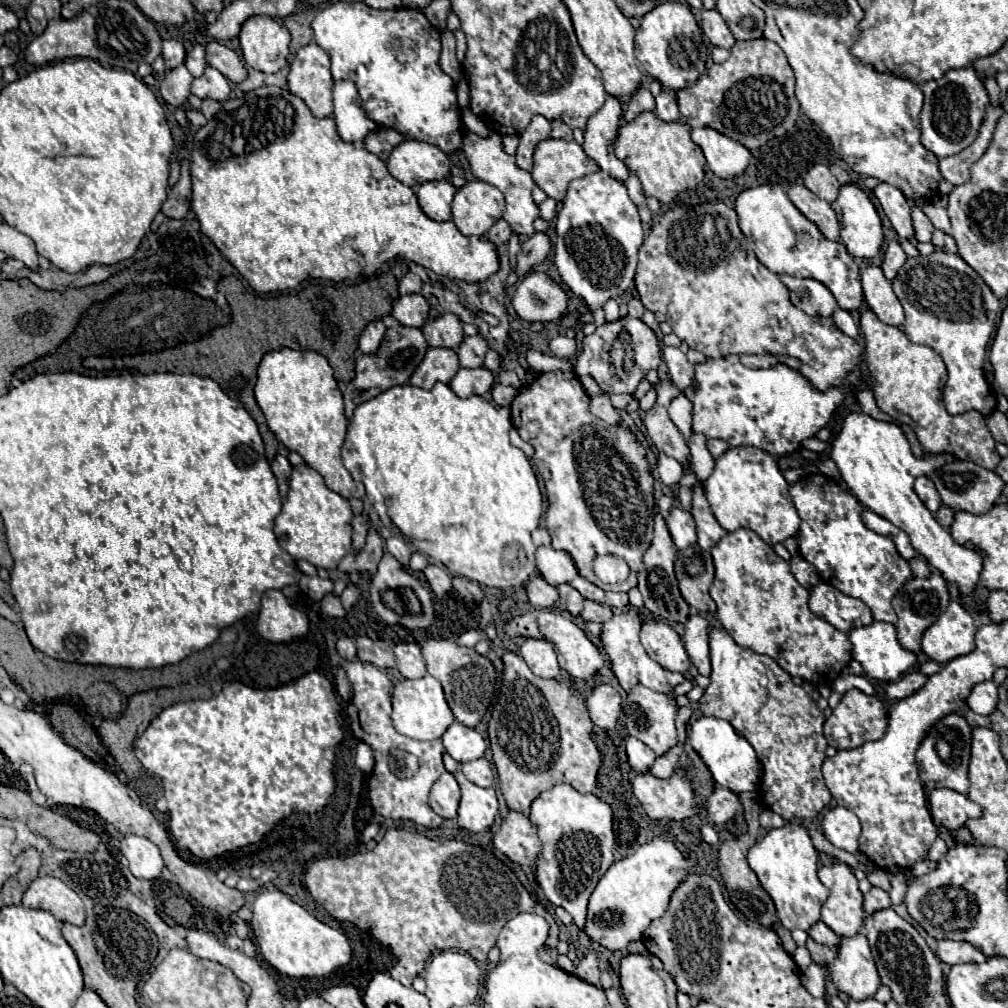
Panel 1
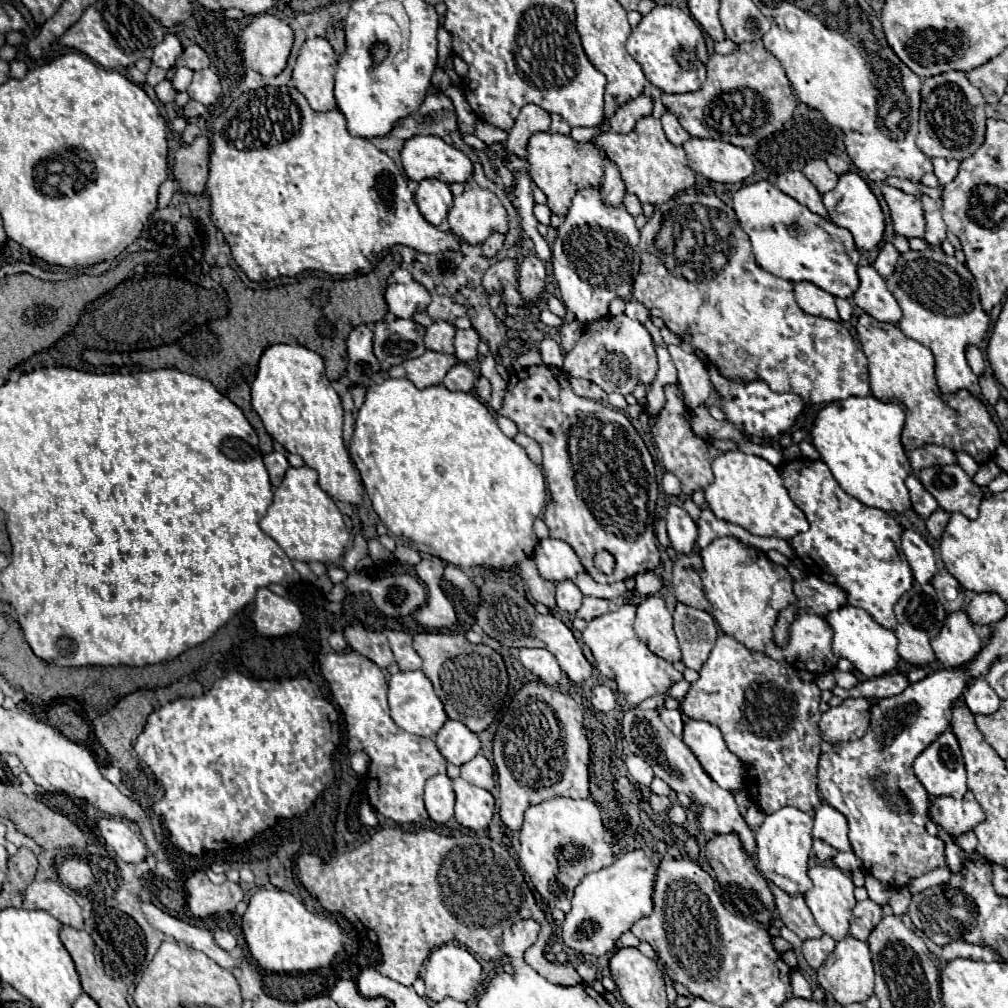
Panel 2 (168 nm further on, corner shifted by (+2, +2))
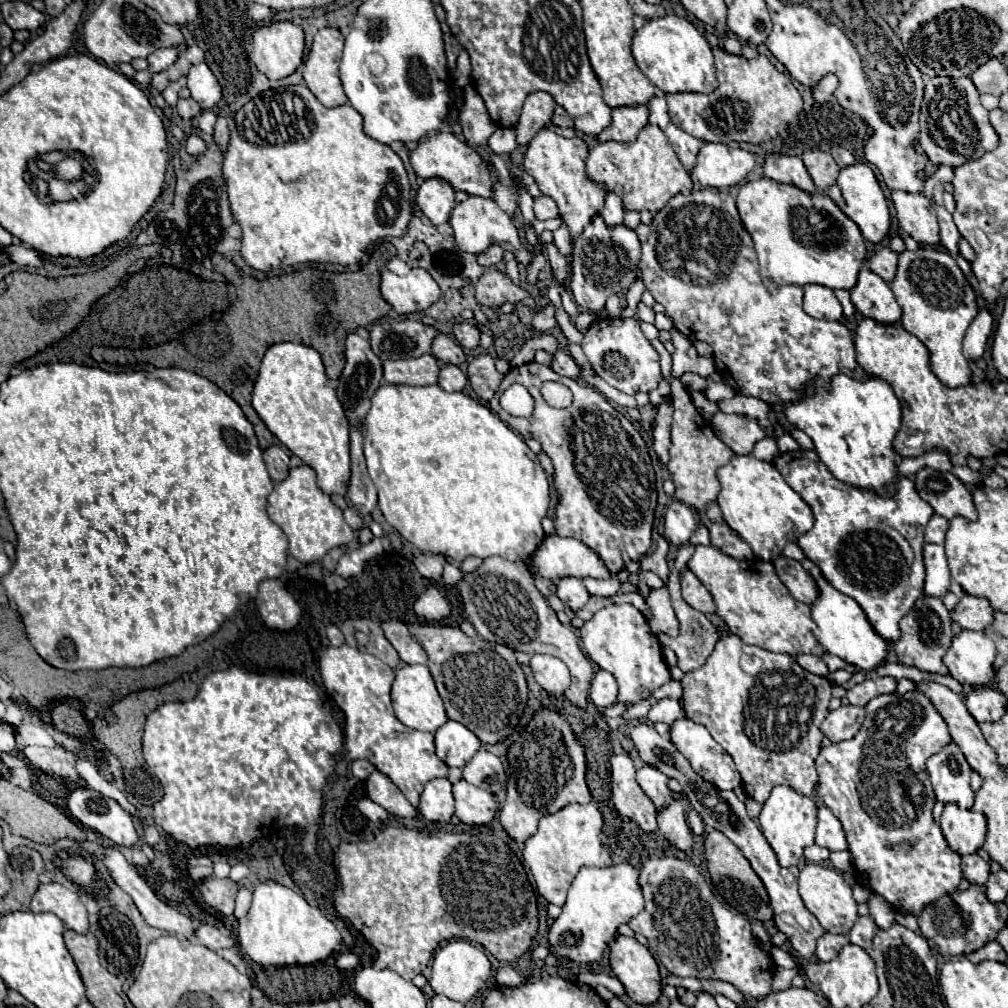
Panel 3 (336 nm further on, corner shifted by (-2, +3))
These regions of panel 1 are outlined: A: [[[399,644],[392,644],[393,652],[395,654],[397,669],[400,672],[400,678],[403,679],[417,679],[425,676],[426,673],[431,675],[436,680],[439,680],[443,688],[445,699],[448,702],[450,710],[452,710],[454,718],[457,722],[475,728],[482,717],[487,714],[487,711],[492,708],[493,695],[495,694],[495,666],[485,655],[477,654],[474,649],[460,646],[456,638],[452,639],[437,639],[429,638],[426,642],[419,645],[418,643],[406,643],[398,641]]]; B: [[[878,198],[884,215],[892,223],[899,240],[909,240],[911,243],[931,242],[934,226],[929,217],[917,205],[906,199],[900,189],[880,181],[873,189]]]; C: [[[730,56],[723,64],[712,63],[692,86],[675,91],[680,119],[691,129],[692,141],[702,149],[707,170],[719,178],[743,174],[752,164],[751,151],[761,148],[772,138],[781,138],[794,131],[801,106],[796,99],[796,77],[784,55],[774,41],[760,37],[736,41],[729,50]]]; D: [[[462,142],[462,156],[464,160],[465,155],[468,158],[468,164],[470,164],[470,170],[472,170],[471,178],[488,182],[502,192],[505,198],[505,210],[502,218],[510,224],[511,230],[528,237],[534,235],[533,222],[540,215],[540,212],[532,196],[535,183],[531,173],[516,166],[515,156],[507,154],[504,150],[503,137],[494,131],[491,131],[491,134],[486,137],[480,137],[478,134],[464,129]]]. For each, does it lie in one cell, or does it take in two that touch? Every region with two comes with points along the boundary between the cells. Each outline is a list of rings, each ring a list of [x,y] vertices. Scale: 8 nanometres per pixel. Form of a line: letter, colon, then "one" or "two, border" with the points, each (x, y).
A: two, border (421, 645), (420, 651), (427, 672)
B: two, border (912, 206), (910, 208), (910, 217), (913, 237), (916, 241)
C: two, border (691, 129), (693, 127), (712, 127), (739, 141), (750, 151)
D: one

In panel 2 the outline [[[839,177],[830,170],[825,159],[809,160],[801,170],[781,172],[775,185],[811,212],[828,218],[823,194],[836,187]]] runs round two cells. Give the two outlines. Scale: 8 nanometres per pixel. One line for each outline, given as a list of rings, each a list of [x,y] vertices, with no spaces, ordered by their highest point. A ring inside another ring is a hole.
[[[825,159],[809,160],[802,168],[802,173],[822,195],[833,190],[839,179],[835,172],[830,170]]]
[[[801,170],[781,172],[775,180],[775,185],[787,196],[807,206],[811,212],[828,218],[828,212],[823,203],[823,195],[816,190],[814,184],[804,176]]]

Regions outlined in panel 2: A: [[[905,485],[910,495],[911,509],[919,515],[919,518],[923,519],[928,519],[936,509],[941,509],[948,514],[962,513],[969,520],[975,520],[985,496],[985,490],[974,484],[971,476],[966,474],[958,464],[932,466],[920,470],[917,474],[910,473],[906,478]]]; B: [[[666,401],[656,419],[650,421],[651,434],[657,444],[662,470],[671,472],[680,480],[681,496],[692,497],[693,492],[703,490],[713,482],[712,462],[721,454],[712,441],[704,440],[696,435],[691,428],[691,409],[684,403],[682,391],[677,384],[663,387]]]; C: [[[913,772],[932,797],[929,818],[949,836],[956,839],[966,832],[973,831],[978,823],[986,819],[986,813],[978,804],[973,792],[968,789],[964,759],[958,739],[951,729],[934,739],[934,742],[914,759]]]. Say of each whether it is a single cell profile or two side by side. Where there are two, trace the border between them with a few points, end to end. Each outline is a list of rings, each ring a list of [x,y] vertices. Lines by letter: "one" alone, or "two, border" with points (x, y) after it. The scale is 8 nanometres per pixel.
A: two, border (916, 474), (921, 485), (935, 499), (939, 508)
B: one
C: two, border (968, 790), (960, 798), (954, 798), (950, 795), (940, 795), (932, 798)

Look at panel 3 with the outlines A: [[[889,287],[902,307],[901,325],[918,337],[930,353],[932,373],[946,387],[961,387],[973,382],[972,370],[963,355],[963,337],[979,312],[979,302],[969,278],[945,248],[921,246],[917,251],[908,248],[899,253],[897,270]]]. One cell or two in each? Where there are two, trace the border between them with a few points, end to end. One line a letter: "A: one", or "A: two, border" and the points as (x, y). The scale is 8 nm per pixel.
A: one

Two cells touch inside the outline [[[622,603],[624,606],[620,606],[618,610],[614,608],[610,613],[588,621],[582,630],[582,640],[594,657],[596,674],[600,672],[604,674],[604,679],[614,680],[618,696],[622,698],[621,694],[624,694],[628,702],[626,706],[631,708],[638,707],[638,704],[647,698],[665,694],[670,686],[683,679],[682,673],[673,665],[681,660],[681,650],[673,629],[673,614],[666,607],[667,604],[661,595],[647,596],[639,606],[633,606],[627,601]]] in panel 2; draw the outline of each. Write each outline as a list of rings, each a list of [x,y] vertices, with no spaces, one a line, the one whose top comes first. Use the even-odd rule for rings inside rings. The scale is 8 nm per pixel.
[[[659,594],[647,596],[637,606],[634,631],[653,654],[667,662],[677,663],[681,660],[681,650],[673,629],[673,614],[666,605]]]
[[[622,602],[618,610],[614,608],[610,613],[598,616],[586,624],[582,630],[582,640],[591,650],[594,657],[596,674],[604,674],[604,679],[614,680],[618,696],[624,694],[628,708],[638,707],[640,702],[647,698],[665,694],[666,691],[676,682],[683,679],[681,672],[678,672],[673,663],[667,662],[653,654],[648,645],[640,639],[634,631],[637,606]]]

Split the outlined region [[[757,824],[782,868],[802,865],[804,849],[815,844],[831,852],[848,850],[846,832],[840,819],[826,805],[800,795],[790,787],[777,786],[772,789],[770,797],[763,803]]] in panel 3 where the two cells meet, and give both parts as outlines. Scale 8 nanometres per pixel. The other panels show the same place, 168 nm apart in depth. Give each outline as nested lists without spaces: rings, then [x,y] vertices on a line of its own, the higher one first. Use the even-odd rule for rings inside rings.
[[[785,786],[774,787],[770,797],[763,803],[757,824],[782,868],[802,865],[804,849],[815,845],[817,806],[816,799],[804,797],[800,793],[796,793],[794,789]]]
[[[821,803],[817,806],[817,827],[815,830],[815,844],[831,852],[848,850],[846,832],[840,819]]]

